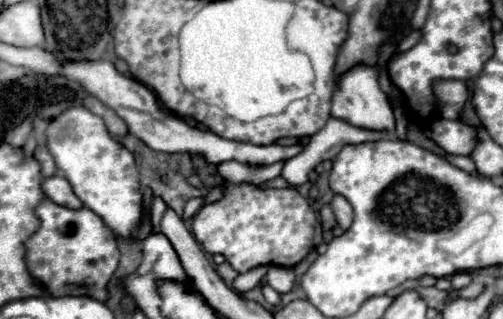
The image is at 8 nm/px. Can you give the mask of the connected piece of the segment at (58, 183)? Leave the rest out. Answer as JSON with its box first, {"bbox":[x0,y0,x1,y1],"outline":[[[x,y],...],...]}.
{"bbox":[42,175,84,209],"outline":[[[54,175],[54,177],[44,179],[42,189],[44,189],[44,193],[46,193],[48,199],[52,199],[54,203],[58,203],[62,207],[68,207],[68,209],[82,209],[84,207],[82,201],[72,191],[72,185],[64,177]]]}

